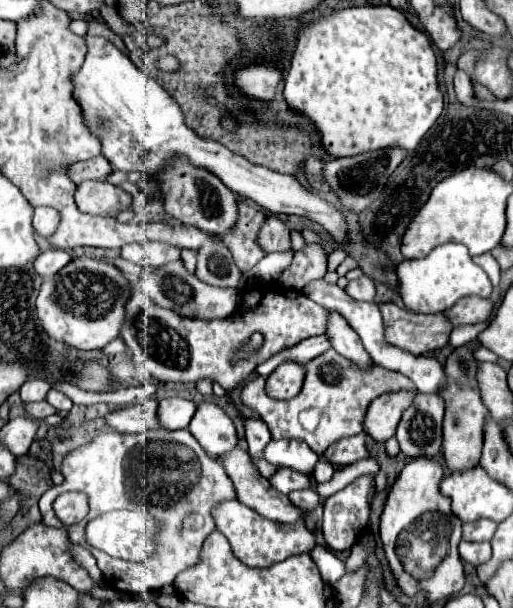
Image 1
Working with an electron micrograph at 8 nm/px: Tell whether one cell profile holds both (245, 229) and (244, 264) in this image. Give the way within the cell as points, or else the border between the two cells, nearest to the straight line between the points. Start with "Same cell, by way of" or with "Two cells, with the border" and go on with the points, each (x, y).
Same cell, by way of (237, 246)

